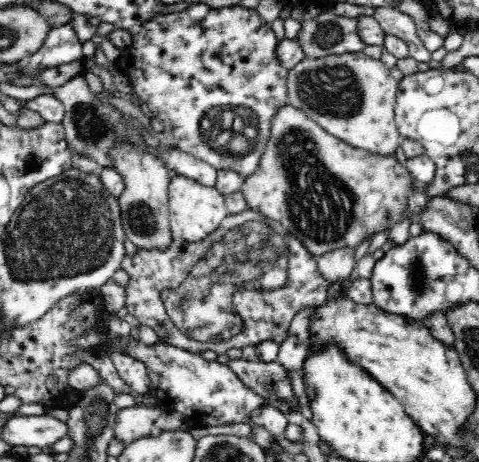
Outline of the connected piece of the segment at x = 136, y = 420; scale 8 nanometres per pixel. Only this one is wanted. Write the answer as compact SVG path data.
M144 405L119 409L113 424L113 437L131 445L143 437L157 437L161 429L155 426L159 411Z

